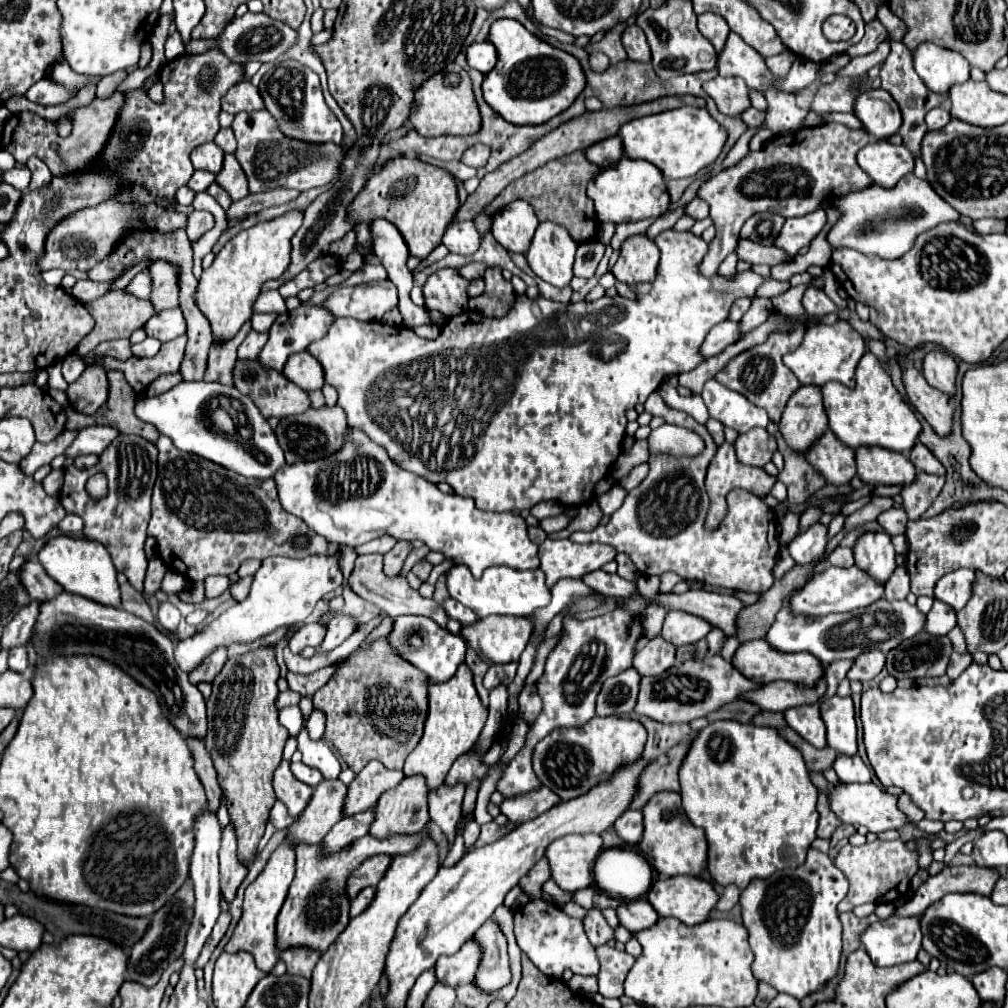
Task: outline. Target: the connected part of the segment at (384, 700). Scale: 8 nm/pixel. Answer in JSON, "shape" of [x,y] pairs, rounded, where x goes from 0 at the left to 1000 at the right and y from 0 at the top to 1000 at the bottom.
{"shape":[[[385,633],[371,635],[365,643],[357,643],[345,651],[343,657],[339,657],[339,665],[333,665],[331,671],[321,679],[312,690],[312,702],[319,704],[323,708],[323,726],[321,734],[325,734],[339,754],[345,758],[351,768],[355,768],[367,754],[377,754],[387,764],[399,764],[403,750],[413,742],[415,734],[421,726],[423,706],[425,706],[425,681],[427,675],[419,665],[403,657],[385,637]]]}

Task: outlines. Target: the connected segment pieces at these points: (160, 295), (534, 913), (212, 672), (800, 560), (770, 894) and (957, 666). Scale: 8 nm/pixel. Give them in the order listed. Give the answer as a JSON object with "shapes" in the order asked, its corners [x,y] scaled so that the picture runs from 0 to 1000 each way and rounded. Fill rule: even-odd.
{"shapes":[[[[155,260],[147,266],[151,276],[151,292],[149,300],[155,310],[165,306],[177,304],[177,280],[175,280],[175,268],[173,264],[165,264],[165,260]]],[[[526,893],[520,901],[514,901],[510,905],[510,929],[516,942],[544,968],[556,970],[560,962],[567,962],[575,968],[593,968],[595,964],[595,952],[579,925],[577,914],[562,908],[550,895]],[[518,935],[522,935],[522,938],[518,938]]],[[[214,645],[212,649],[208,649],[208,653],[204,653],[204,657],[200,657],[200,661],[196,661],[196,665],[192,665],[192,669],[188,669],[188,677],[192,681],[196,681],[198,677],[210,677],[216,665],[220,665],[222,657],[224,657],[224,645]]],[[[808,520],[802,528],[790,532],[784,538],[784,548],[788,552],[790,560],[804,560],[812,558],[815,550],[819,550],[819,524],[813,520]]],[[[808,841],[802,843],[800,855],[792,863],[774,863],[756,875],[744,877],[734,887],[734,899],[738,919],[744,927],[744,940],[750,948],[746,956],[750,972],[790,992],[817,982],[819,974],[833,960],[835,917],[829,899],[839,885],[839,869],[827,859],[821,847]]],[[[944,647],[944,653],[942,653],[942,659],[940,659],[940,673],[942,675],[948,675],[962,659],[966,657],[966,653],[964,653],[964,649],[950,649],[950,647]]]]}

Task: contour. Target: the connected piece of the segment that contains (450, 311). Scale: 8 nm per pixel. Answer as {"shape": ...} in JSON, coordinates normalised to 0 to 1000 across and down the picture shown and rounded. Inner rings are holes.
{"shape":[[[454,266],[433,268],[421,282],[421,296],[427,308],[448,315],[464,308],[466,278],[458,276]]]}

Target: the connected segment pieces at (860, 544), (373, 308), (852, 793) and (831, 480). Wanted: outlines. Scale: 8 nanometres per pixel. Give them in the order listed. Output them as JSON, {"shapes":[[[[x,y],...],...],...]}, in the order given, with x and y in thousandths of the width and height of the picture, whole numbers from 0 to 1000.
{"shapes":[[[[859,528],[847,540],[849,560],[873,577],[879,577],[889,565],[887,542],[879,528]]],[[[373,278],[367,282],[341,284],[331,288],[319,304],[331,315],[351,315],[351,317],[377,317],[381,310],[395,302],[393,284],[387,278]]],[[[831,776],[827,782],[817,784],[823,804],[829,808],[829,812],[835,817],[845,817],[845,819],[859,819],[863,825],[875,825],[883,821],[893,821],[901,812],[889,802],[889,790],[879,788],[875,782],[871,782],[865,776],[853,778],[853,776]]],[[[823,427],[800,446],[800,454],[821,480],[841,480],[849,472],[847,446],[837,442]]]]}

